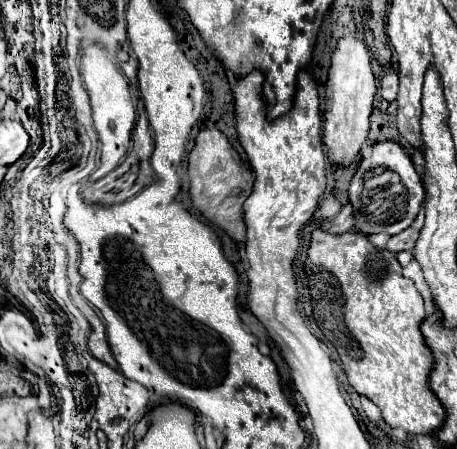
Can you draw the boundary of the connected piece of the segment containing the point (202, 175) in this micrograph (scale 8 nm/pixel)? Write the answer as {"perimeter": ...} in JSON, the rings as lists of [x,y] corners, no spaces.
{"perimeter":[[[205,129],[197,135],[195,147],[189,155],[189,179],[191,179],[191,201],[201,211],[201,215],[221,227],[233,241],[245,241],[243,223],[243,201],[253,191],[253,173],[241,163],[239,153],[227,141],[227,137],[217,129]]]}

